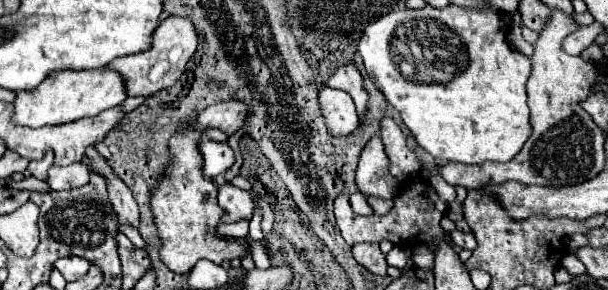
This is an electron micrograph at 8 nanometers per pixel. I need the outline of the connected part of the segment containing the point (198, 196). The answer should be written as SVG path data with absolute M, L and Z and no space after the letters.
M192 126L180 128L172 134L168 142L170 162L164 174L158 178L158 184L150 196L150 208L154 216L154 224L158 228L160 238L160 260L176 274L188 274L194 264L202 258L222 264L224 260L234 260L246 256L248 246L238 240L216 238L216 226L220 222L220 206L216 202L216 184L204 176L202 154L198 150L198 142L204 136L204 130L196 130Z

